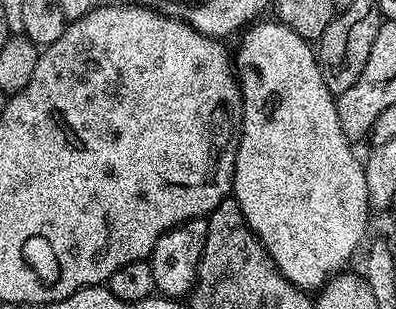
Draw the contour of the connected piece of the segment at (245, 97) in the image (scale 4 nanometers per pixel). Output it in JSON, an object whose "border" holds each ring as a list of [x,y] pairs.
{"border":[[[278,20],[271,22],[256,21],[248,25],[242,31],[243,39],[239,42],[239,55],[234,55],[233,69],[237,75],[239,83],[239,97],[243,108],[243,124],[239,132],[239,147],[235,153],[235,178],[231,181],[233,196],[241,208],[247,227],[259,237],[259,243],[267,250],[267,255],[275,261],[275,267],[282,272],[284,279],[292,287],[298,288],[303,292],[318,291],[326,287],[331,279],[340,272],[348,269],[347,261],[355,254],[355,249],[359,245],[364,245],[363,237],[367,234],[367,206],[369,207],[369,195],[365,184],[365,172],[361,158],[355,155],[352,139],[347,137],[347,133],[341,128],[339,113],[335,107],[336,95],[325,88],[325,80],[321,80],[321,68],[316,51],[312,43],[306,38],[297,36],[288,26],[283,25]]]}

